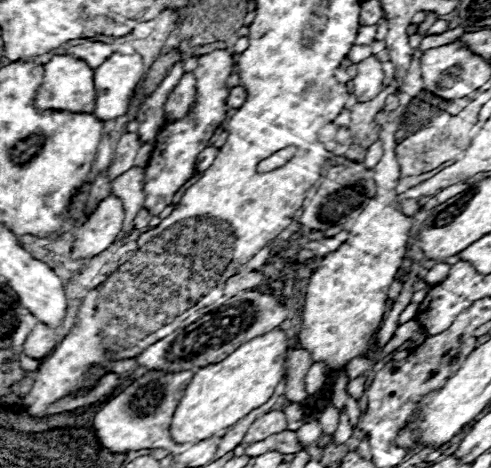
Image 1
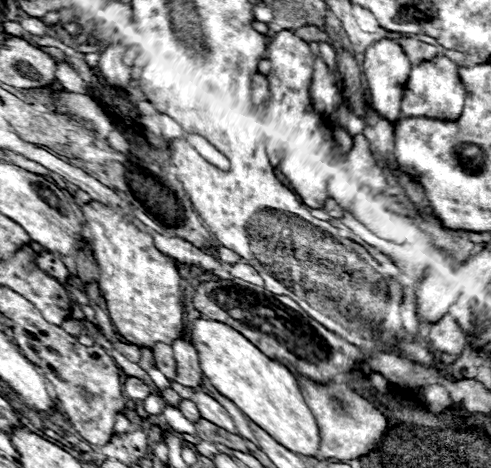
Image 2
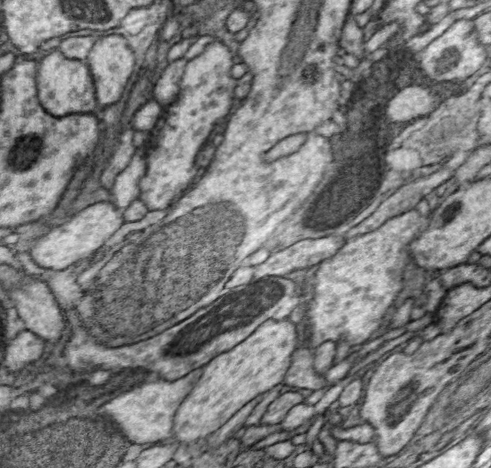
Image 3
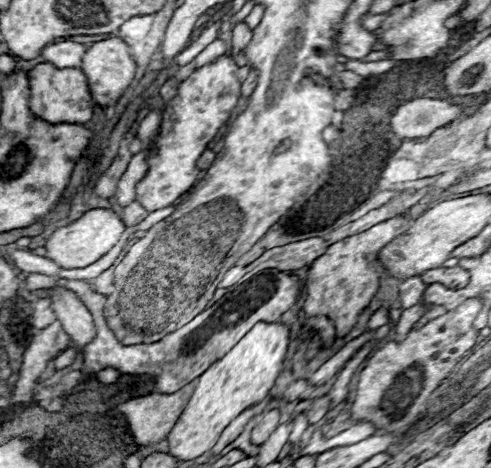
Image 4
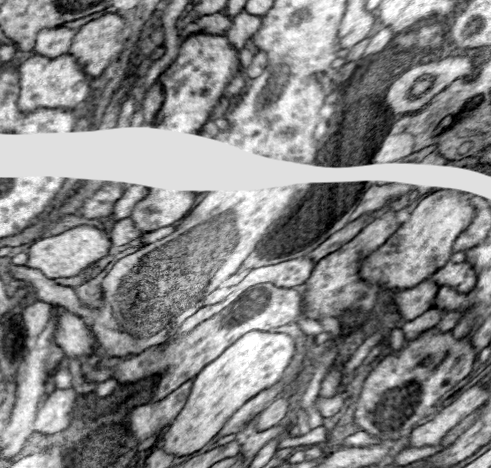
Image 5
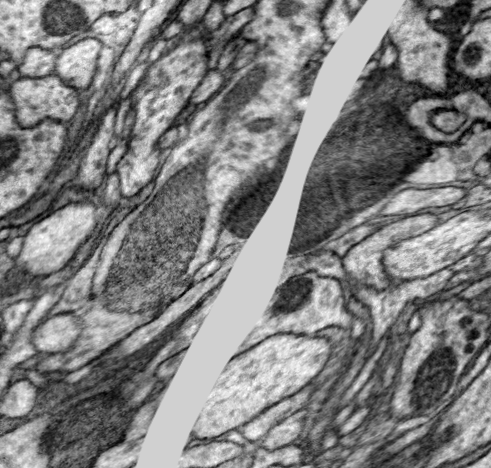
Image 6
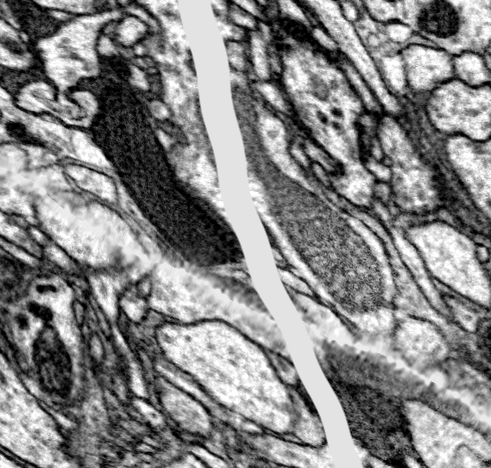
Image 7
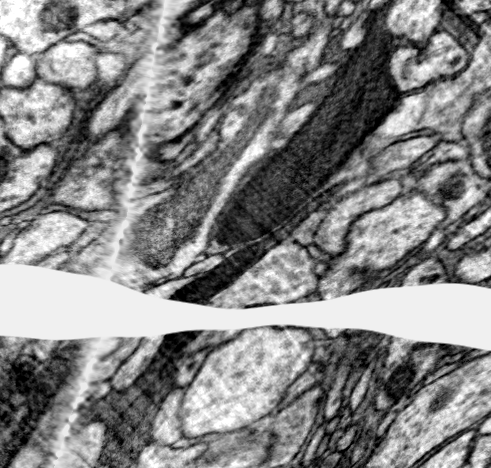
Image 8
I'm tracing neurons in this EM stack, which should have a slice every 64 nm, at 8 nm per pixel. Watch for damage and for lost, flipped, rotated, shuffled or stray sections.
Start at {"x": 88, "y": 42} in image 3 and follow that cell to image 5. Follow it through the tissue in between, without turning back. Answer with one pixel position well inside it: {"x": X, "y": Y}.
{"x": 53, "y": 43}

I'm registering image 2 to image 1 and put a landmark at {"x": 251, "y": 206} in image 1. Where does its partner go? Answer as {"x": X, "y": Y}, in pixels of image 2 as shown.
{"x": 234, "y": 208}

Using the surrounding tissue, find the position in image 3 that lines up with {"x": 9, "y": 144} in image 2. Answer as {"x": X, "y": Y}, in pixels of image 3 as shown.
{"x": 481, "y": 153}

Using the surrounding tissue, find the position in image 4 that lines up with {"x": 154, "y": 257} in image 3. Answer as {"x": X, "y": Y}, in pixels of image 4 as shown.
{"x": 158, "y": 259}

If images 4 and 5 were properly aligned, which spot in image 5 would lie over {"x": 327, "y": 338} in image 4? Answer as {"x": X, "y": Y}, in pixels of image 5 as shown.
{"x": 329, "y": 349}

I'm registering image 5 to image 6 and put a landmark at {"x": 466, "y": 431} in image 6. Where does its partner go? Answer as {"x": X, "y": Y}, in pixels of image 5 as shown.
{"x": 422, "y": 457}

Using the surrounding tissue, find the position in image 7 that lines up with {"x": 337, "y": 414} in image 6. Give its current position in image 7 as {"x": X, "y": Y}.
{"x": 135, "y": 393}

